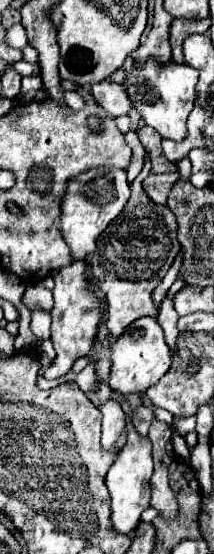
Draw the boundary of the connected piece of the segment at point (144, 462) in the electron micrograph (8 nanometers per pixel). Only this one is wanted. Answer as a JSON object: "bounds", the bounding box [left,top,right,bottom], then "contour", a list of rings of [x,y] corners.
{"bounds":[105,414,153,534],"contour":[[[131,414],[127,416],[127,444],[125,448],[117,454],[113,466],[107,472],[105,484],[111,496],[111,522],[113,522],[113,530],[117,534],[131,534],[137,524],[139,524],[139,516],[145,508],[149,508],[149,498],[151,498],[151,490],[149,490],[149,480],[153,474],[153,458],[151,458],[151,444],[149,438],[141,438],[131,424]]]}

